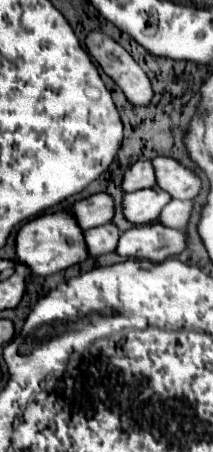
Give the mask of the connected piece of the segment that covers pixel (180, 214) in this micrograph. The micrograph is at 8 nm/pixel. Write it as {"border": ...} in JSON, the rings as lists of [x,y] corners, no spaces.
{"border":[[[172,200],[160,214],[160,222],[170,228],[184,228],[194,210],[194,200]]]}

